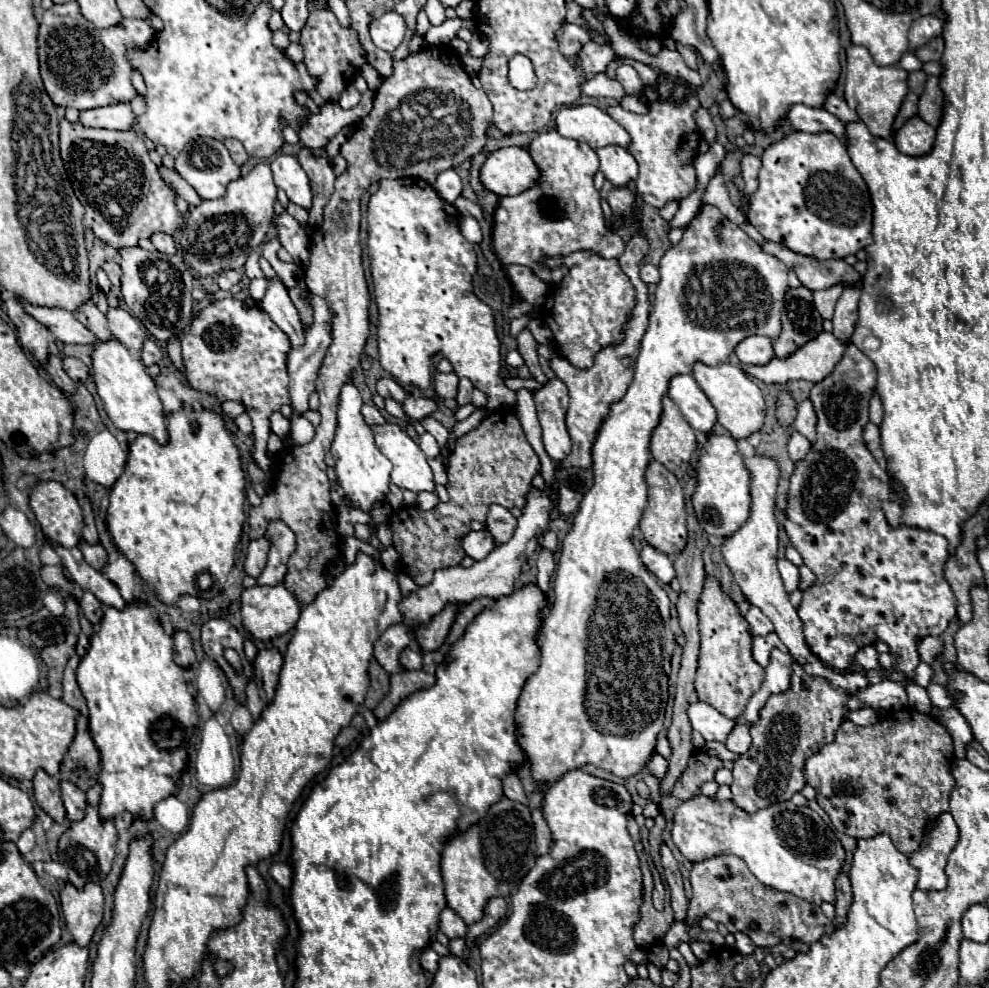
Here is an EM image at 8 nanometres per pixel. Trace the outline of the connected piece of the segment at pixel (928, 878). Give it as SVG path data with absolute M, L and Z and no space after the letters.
M942 812L934 820L930 820L924 828L924 838L920 844L920 852L908 854L910 866L918 870L918 890L942 890L946 886L944 866L948 854L958 844L958 826L952 814Z

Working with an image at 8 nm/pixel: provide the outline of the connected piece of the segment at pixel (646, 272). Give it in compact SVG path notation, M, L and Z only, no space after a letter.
M644 264L644 266L640 268L640 278L642 278L646 284L658 284L658 282L660 282L658 268L652 266L652 264Z

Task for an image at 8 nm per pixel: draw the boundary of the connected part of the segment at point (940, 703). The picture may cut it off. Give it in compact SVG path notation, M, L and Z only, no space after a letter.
M932 682L932 684L926 688L926 692L928 692L928 696L932 696L932 698L930 698L930 700L932 700L932 706L936 706L936 708L940 708L940 710L946 710L946 708L952 706L952 698L946 694L946 688L944 688L944 686Z

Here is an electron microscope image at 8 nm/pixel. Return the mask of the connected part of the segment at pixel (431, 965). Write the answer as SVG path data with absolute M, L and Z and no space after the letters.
M428 946L428 948L424 948L422 950L422 954L420 954L420 964L422 964L422 968L424 970L428 970L428 972L434 972L436 968L438 968L438 954Z

